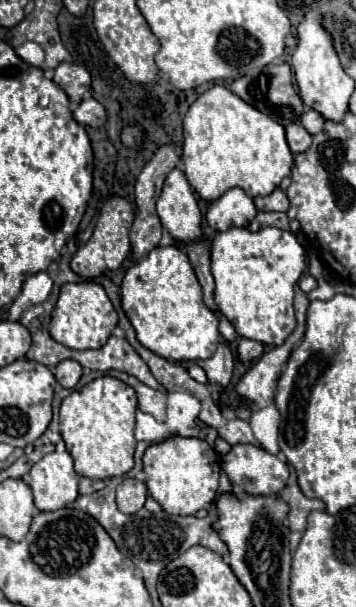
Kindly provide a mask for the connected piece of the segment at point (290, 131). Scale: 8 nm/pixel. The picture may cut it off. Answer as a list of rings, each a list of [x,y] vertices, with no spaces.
[[[293,123],[285,131],[287,131],[287,143],[289,143],[293,153],[303,153],[303,151],[307,151],[307,147],[311,147],[313,137],[309,131],[305,131],[303,125]]]

